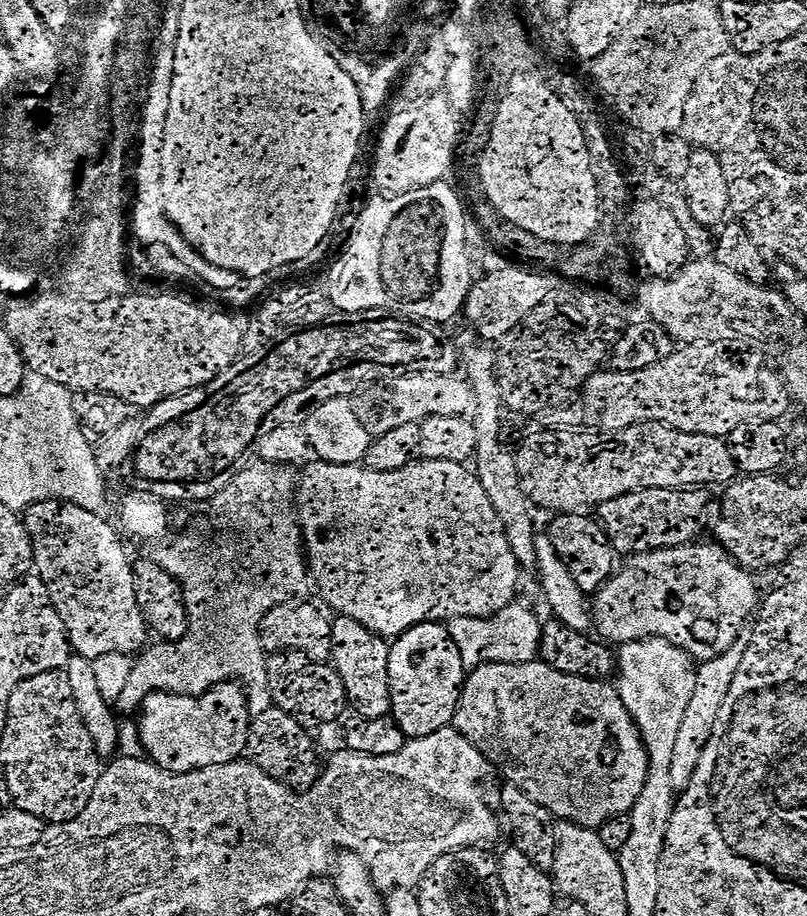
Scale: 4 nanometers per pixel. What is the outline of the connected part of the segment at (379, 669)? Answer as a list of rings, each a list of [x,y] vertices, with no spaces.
[[[337,615],[332,620],[331,667],[342,678],[348,695],[348,708],[357,712],[360,720],[382,720],[392,711],[388,681],[389,641],[374,632],[367,632],[354,618]]]

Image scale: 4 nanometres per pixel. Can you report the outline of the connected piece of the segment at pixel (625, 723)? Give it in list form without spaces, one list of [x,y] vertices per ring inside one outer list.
[[[539,659],[531,660],[528,664],[479,664],[467,673],[464,686],[460,690],[460,701],[452,724],[495,767],[497,764],[498,767],[504,768],[503,779],[513,784],[529,800],[541,804],[553,817],[561,816],[559,818],[561,821],[579,824],[581,828],[599,829],[607,820],[612,820],[616,816],[629,815],[634,802],[638,802],[638,794],[642,794],[644,784],[648,781],[648,752],[640,740],[632,715],[627,712],[619,698],[612,697],[611,700],[600,688],[603,687],[599,683],[583,680],[577,676],[567,676]]]

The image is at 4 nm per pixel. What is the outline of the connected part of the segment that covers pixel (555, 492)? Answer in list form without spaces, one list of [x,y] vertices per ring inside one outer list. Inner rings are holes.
[[[635,424],[626,430],[617,432],[597,432],[595,430],[576,430],[561,432],[559,430],[536,430],[533,436],[528,436],[520,444],[520,449],[515,449],[516,474],[520,483],[520,489],[524,491],[524,499],[529,505],[537,504],[552,514],[579,513],[581,510],[596,510],[600,505],[610,502],[614,498],[622,498],[626,494],[634,494],[642,490],[654,490],[655,488],[679,488],[681,490],[704,490],[707,484],[721,484],[727,486],[737,479],[738,469],[736,463],[730,458],[727,439],[718,436],[707,436],[706,434],[690,434],[679,432],[677,428],[667,428],[664,424]]]

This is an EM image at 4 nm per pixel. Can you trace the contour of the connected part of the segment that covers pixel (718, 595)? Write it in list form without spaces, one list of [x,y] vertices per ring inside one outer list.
[[[693,542],[691,544],[683,544],[677,548],[663,548],[657,552],[646,552],[642,556],[635,557],[631,561],[629,568],[621,567],[619,571],[613,575],[612,579],[604,583],[603,588],[595,593],[594,600],[596,605],[591,605],[590,616],[594,621],[594,628],[601,632],[599,635],[603,637],[609,645],[619,646],[621,644],[629,644],[632,640],[665,640],[670,642],[676,648],[681,648],[687,656],[692,657],[693,661],[703,662],[706,660],[713,660],[715,656],[721,656],[726,650],[730,650],[730,646],[737,643],[741,639],[740,627],[748,620],[748,615],[753,615],[754,609],[758,604],[758,596],[756,600],[756,588],[752,585],[752,580],[747,571],[734,560],[730,559],[719,547],[710,544],[700,544],[701,542]]]

